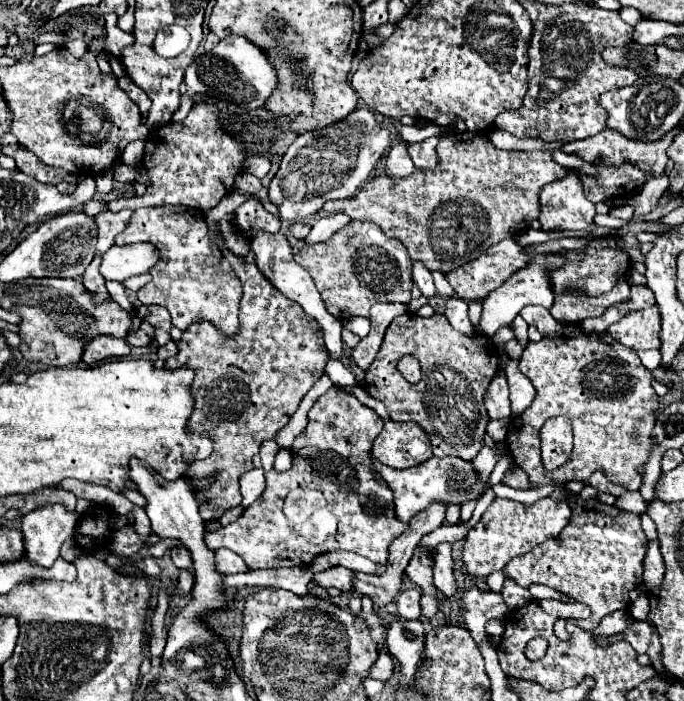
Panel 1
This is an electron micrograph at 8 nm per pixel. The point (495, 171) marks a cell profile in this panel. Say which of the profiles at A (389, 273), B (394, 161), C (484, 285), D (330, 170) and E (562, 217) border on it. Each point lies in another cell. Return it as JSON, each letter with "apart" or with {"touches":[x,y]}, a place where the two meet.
{"A":{"touches":[387,235]},"B":{"touches":[399,176]},"C":{"touches":[479,254]},"D":{"touches":[348,197]},"E":{"touches":[542,189]}}

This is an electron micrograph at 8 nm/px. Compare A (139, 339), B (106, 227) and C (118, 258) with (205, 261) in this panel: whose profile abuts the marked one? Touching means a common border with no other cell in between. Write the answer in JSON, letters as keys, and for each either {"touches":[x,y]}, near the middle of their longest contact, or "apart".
{"A":"apart","B":{"touches":[125,228]},"C":{"touches":[147,243]}}

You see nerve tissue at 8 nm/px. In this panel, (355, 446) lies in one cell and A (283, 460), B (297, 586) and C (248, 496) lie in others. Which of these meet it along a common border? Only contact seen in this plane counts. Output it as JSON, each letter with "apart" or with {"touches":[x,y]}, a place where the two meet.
{"A":{"touches":[291,464]},"B":{"touches":[279,568]},"C":{"touches":[262,491]}}

